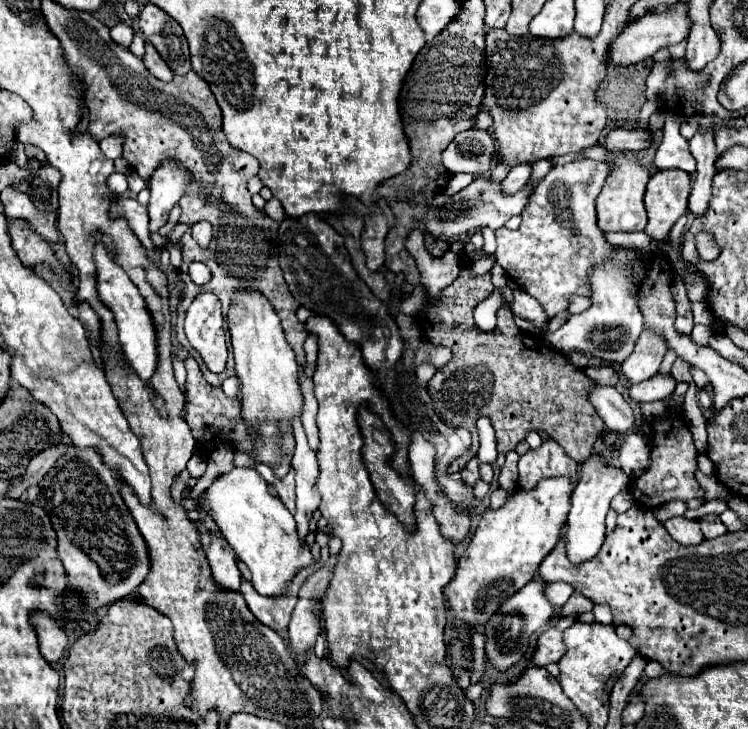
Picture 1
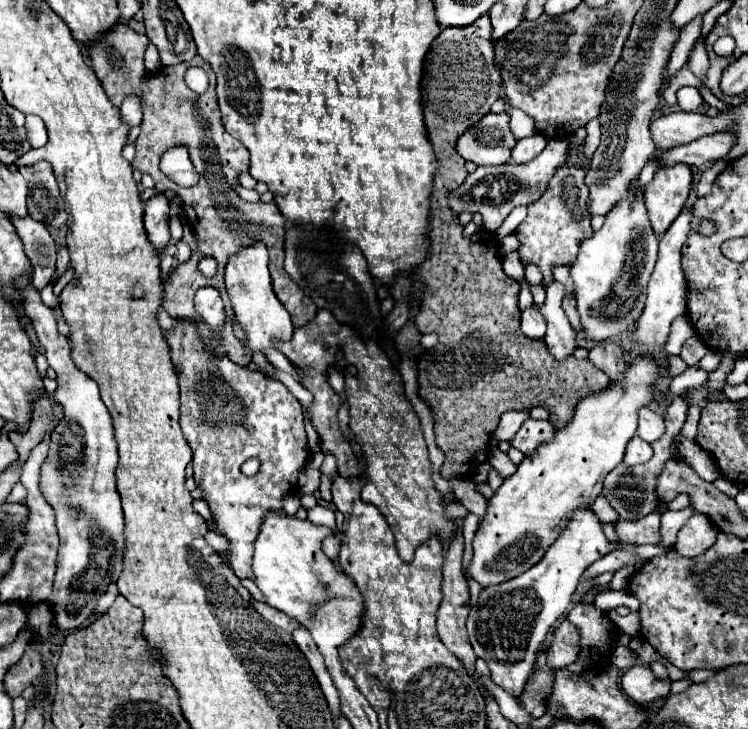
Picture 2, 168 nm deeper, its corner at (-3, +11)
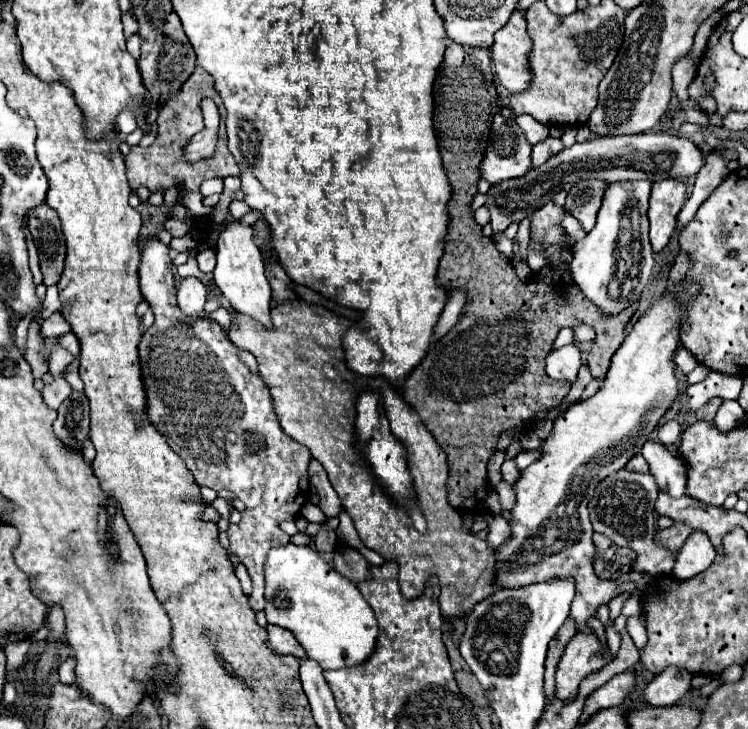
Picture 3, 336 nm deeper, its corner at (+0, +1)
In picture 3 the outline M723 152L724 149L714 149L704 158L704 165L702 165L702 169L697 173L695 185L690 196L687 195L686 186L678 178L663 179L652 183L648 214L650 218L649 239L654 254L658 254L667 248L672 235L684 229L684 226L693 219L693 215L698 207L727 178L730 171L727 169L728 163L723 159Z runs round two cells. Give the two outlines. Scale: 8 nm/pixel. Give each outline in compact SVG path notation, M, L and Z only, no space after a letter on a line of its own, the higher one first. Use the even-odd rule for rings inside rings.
M714 149L704 158L704 165L697 173L692 192L679 211L677 231L684 229L684 226L693 219L698 207L709 198L709 195L712 195L713 191L717 190L717 187L720 187L722 181L729 175L728 163L723 159L723 152L724 149Z
M678 178L652 183L648 214L649 239L654 254L667 248L672 235L677 232L678 214L688 199L686 186Z

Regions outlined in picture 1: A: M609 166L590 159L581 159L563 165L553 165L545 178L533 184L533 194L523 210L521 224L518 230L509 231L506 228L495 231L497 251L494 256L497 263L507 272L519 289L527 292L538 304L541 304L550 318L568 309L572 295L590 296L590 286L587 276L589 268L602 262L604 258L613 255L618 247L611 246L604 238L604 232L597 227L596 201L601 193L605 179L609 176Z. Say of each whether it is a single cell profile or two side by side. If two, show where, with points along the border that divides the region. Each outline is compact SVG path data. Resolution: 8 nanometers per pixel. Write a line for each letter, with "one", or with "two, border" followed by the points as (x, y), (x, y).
A: one

